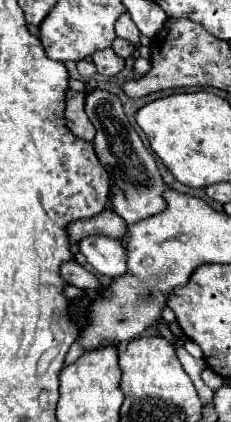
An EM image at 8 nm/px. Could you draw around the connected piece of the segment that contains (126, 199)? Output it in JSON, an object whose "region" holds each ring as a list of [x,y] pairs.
{"region":[[[95,89],[85,99],[85,113],[97,129],[97,135],[93,139],[95,153],[111,175],[113,209],[127,221],[127,225],[133,225],[141,219],[147,219],[163,211],[165,201],[161,199],[161,193],[167,189],[167,185],[161,179],[153,155],[149,153],[149,149],[139,139],[137,131],[127,121],[121,101],[113,93]]]}

